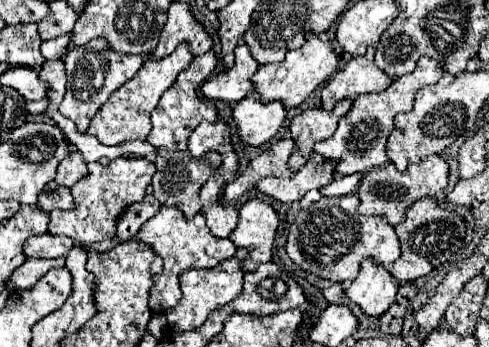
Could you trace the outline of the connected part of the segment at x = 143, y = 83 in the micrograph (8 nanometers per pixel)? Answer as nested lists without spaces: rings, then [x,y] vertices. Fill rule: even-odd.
[[[182,42],[170,56],[164,56],[160,60],[148,58],[142,68],[138,70],[138,74],[134,78],[130,78],[124,86],[120,86],[104,106],[100,106],[100,110],[96,112],[96,116],[92,118],[90,126],[88,126],[88,134],[100,138],[102,144],[120,144],[126,140],[146,140],[152,126],[150,126],[150,112],[156,108],[160,96],[174,84],[174,80],[178,78],[178,74],[182,70],[186,70],[186,66],[190,66],[194,54],[190,52],[190,44]]]

